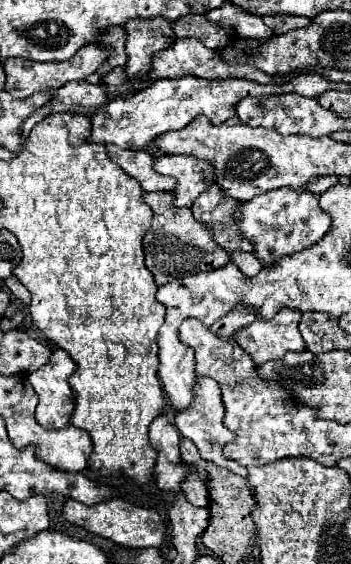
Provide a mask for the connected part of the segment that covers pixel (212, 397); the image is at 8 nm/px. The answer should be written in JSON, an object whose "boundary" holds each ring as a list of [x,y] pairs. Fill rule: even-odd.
{"boundary":[[[197,376],[197,380],[195,380],[195,398],[193,398],[189,410],[179,410],[175,414],[175,426],[177,426],[177,430],[181,432],[183,438],[189,438],[197,446],[203,460],[213,462],[217,466],[225,466],[231,472],[235,472],[235,474],[239,474],[241,478],[247,480],[247,470],[243,466],[239,466],[237,462],[227,460],[223,456],[223,446],[235,438],[235,434],[223,424],[223,416],[225,416],[225,408],[223,408],[223,402],[221,402],[219,384],[213,378]]]}

